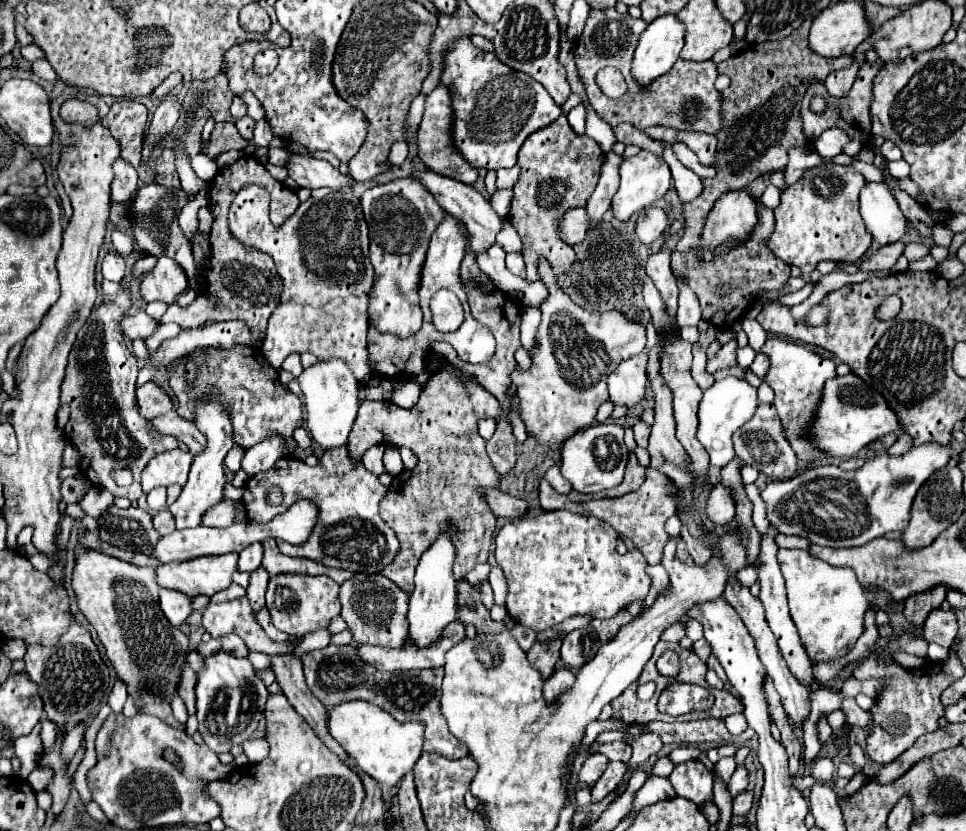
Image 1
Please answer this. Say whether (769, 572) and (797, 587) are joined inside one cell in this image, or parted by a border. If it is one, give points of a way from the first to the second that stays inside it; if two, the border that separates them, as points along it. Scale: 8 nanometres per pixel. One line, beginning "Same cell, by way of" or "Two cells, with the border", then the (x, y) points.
Two cells, with the border (781, 548), (777, 552), (777, 558), (785, 579), (789, 612), (800, 634), (800, 639), (806, 648), (806, 653), (814, 663)

